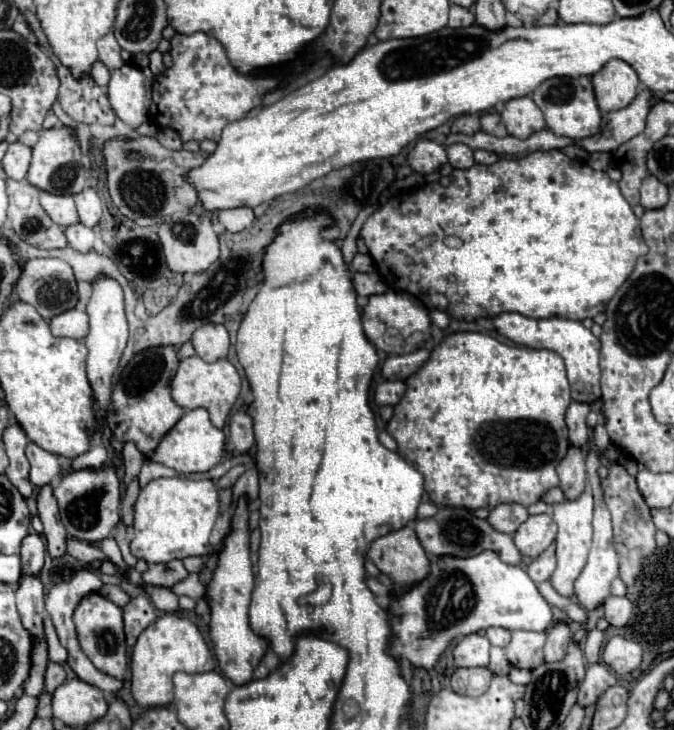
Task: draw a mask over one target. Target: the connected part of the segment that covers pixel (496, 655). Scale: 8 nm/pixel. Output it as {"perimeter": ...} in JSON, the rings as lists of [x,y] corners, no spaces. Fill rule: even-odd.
{"perimeter":[[[491,648],[491,662],[489,662],[489,670],[493,674],[507,674],[511,670],[511,662],[507,662],[505,650],[503,648]]]}

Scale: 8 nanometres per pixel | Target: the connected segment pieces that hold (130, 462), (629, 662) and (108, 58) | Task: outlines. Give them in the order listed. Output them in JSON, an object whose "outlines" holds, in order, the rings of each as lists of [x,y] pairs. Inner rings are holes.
{"outlines":[[[[127,442],[123,446],[123,460],[125,460],[125,484],[129,484],[141,470],[143,462],[145,462],[145,454],[137,450],[137,446],[133,442]]],[[[621,635],[612,637],[602,651],[603,661],[621,676],[637,669],[642,658],[641,644]]],[[[109,32],[107,36],[103,36],[103,38],[99,38],[97,50],[99,50],[99,60],[101,60],[109,70],[115,70],[115,68],[123,66],[123,60],[121,60],[121,56],[119,56],[121,48],[119,48],[119,44],[115,42],[115,36],[113,36],[111,32]]]]}

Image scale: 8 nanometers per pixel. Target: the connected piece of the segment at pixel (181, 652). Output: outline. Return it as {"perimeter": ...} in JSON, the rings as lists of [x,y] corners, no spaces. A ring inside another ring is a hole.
{"perimeter":[[[166,613],[159,616],[151,626],[143,630],[137,638],[131,656],[131,692],[139,706],[169,706],[173,700],[173,674],[175,672],[211,672],[215,660],[205,644],[199,628],[185,616]]]}

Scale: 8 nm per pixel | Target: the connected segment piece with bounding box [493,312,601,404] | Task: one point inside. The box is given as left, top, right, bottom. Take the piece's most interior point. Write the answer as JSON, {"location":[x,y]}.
{"location":[571,340]}

